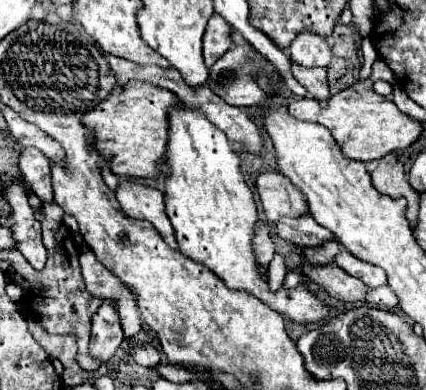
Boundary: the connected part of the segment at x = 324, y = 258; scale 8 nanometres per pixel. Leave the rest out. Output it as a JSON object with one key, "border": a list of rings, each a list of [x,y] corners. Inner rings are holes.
{"border":[[[328,239],[324,241],[322,245],[316,245],[312,249],[306,249],[306,257],[312,261],[312,263],[330,263],[336,253],[340,251],[340,243],[338,239]]]}

